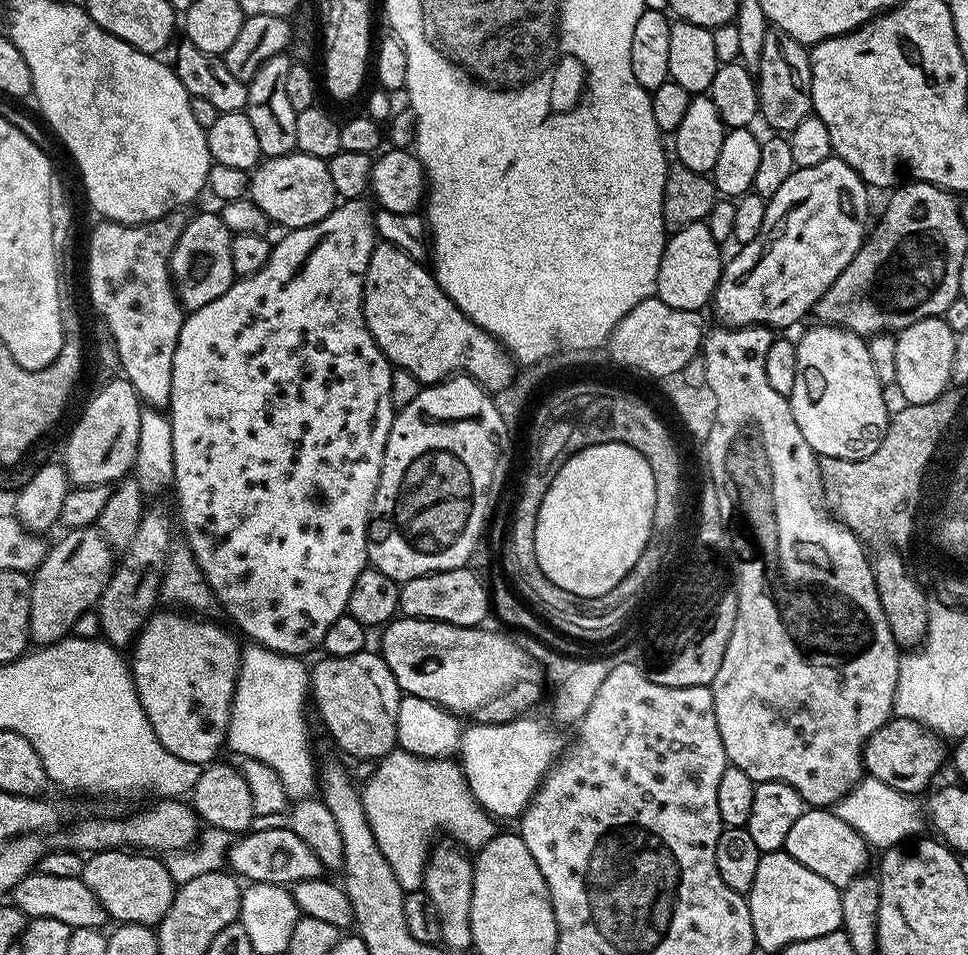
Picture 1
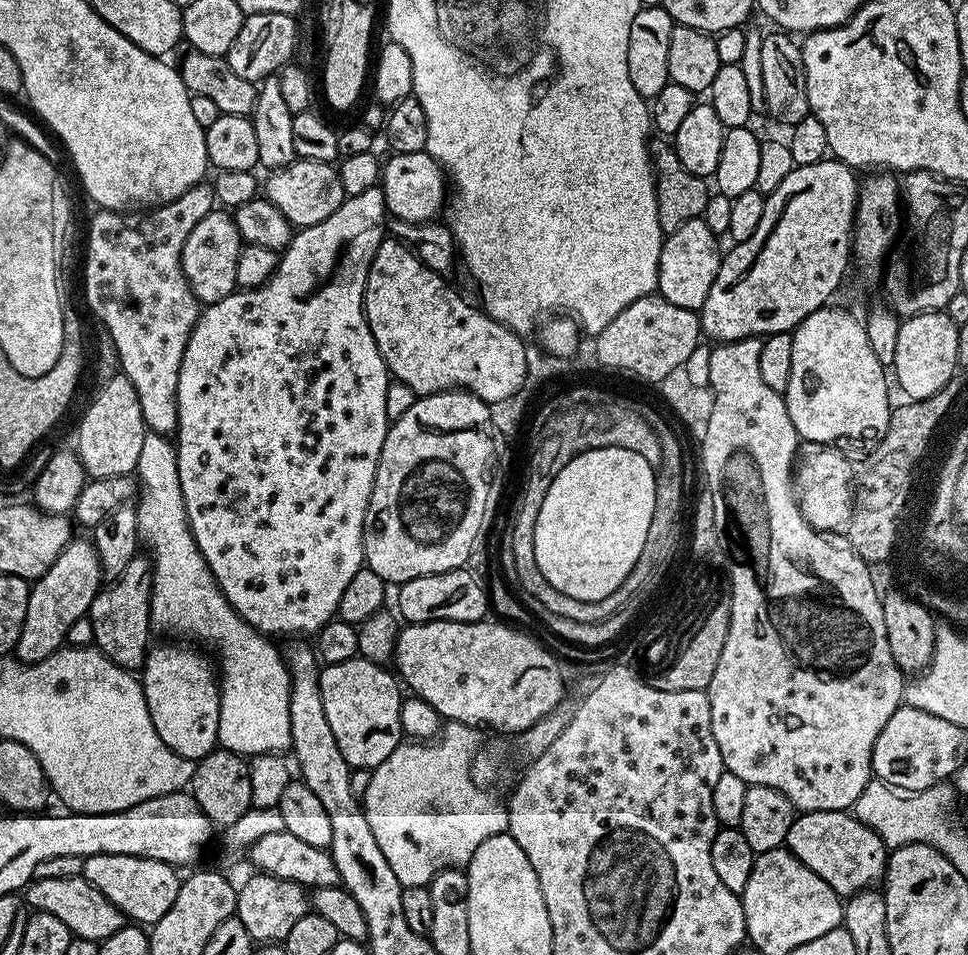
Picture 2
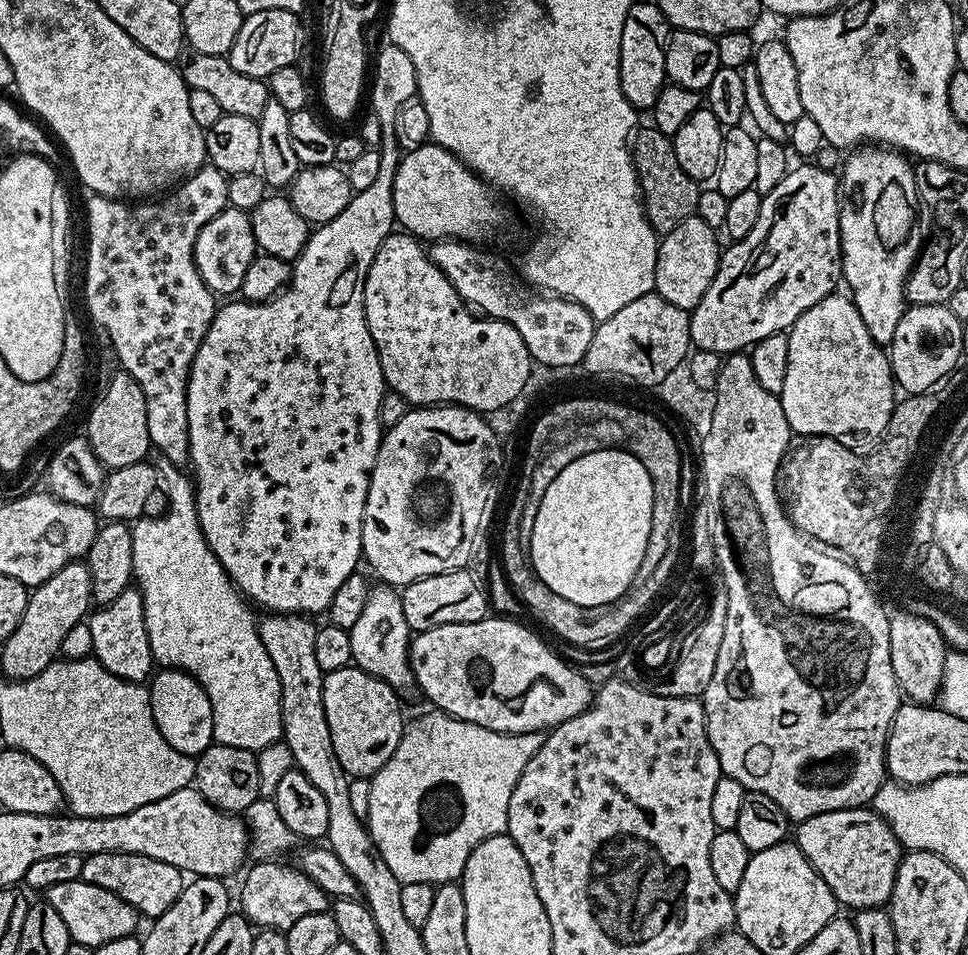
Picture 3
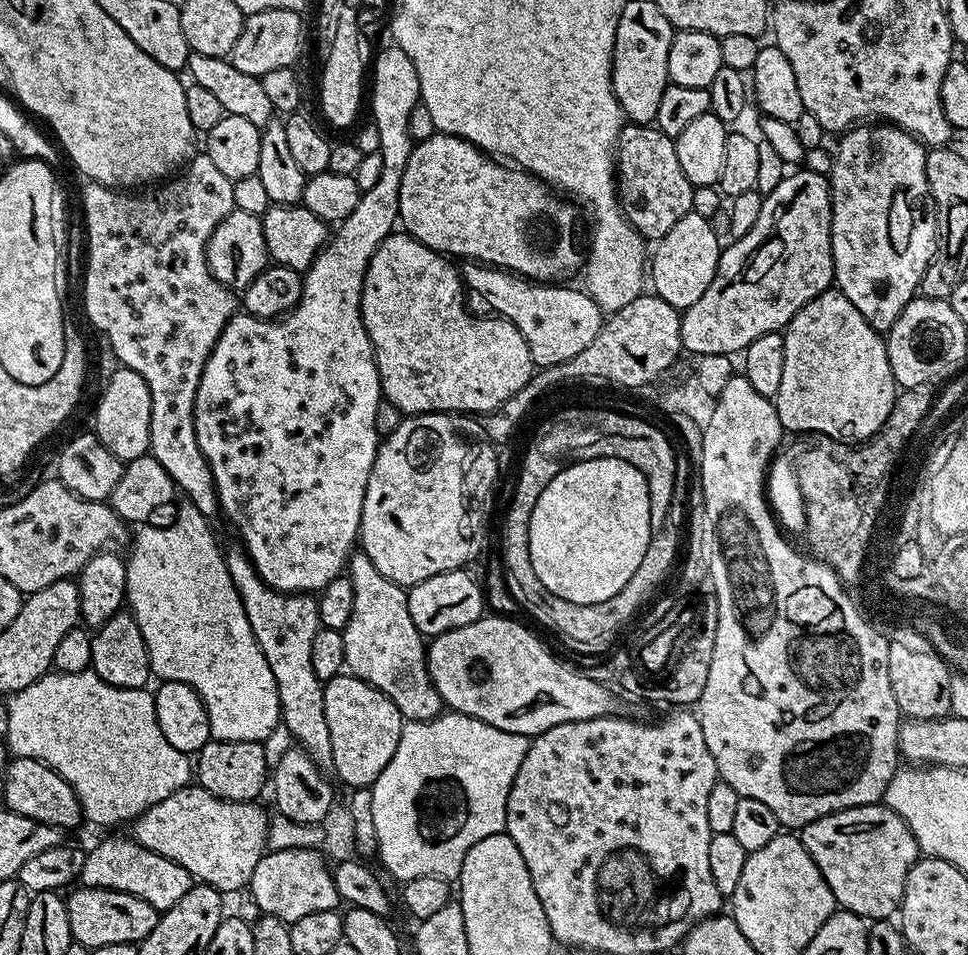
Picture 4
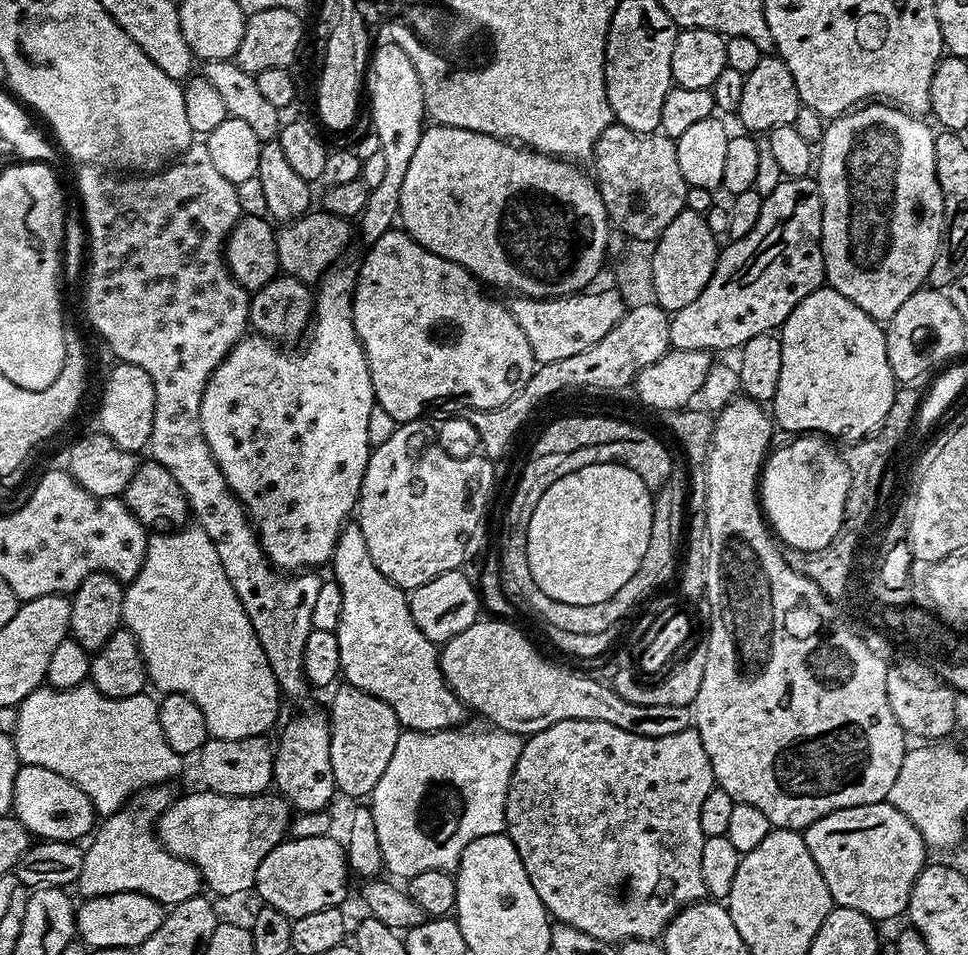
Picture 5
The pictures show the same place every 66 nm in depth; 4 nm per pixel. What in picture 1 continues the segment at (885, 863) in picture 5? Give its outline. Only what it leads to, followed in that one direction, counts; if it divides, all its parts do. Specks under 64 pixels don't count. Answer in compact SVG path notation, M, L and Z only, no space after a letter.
M809 807L794 822L790 834L786 834L783 851L794 858L794 862L802 862L806 870L814 870L821 878L826 878L834 887L843 889L854 878L865 875L870 849L867 842L850 826L843 824L835 811L828 808Z

